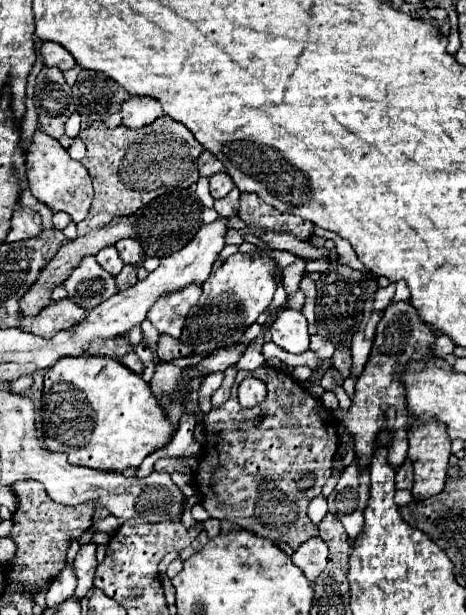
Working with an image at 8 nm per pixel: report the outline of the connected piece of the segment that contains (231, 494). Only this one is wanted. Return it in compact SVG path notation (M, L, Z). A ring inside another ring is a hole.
M161 363L151 379L151 391L163 405L165 417L173 427L179 425L183 415L193 415L205 429L195 487L207 513L269 541L285 541L293 549L317 535L317 527L307 517L307 505L321 493L333 471L333 459L339 449L333 413L325 409L319 399L311 397L289 373L273 367L259 367L255 373L239 371L229 401L219 409L213 407L209 413L203 413L199 405L199 387L205 377L195 371L185 383L187 389L181 389L181 377L185 373L189 373L187 367ZM249 375L267 383L267 399L247 409L239 405L235 391L243 377ZM307 473L315 477L315 485L301 491L297 483Z

